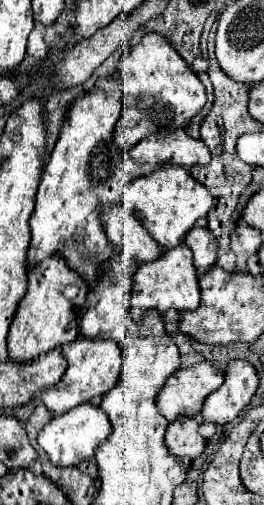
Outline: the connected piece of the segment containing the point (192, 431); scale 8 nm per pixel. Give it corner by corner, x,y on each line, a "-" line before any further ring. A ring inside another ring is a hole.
180,417
166,429
166,447
170,455
184,461
194,461
204,453
206,441
198,433
198,423
190,417

